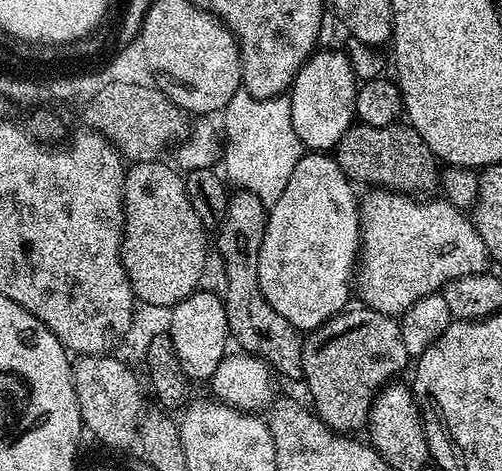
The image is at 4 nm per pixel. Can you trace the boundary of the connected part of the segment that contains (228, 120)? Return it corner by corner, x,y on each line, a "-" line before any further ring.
241,91
223,109
223,117
223,176
236,189
245,189
256,195
266,207
278,203
282,191
286,191
286,183
290,183
290,175
294,175
294,167
298,167
306,152
298,135
294,135
289,98
281,95
259,101
257,97

